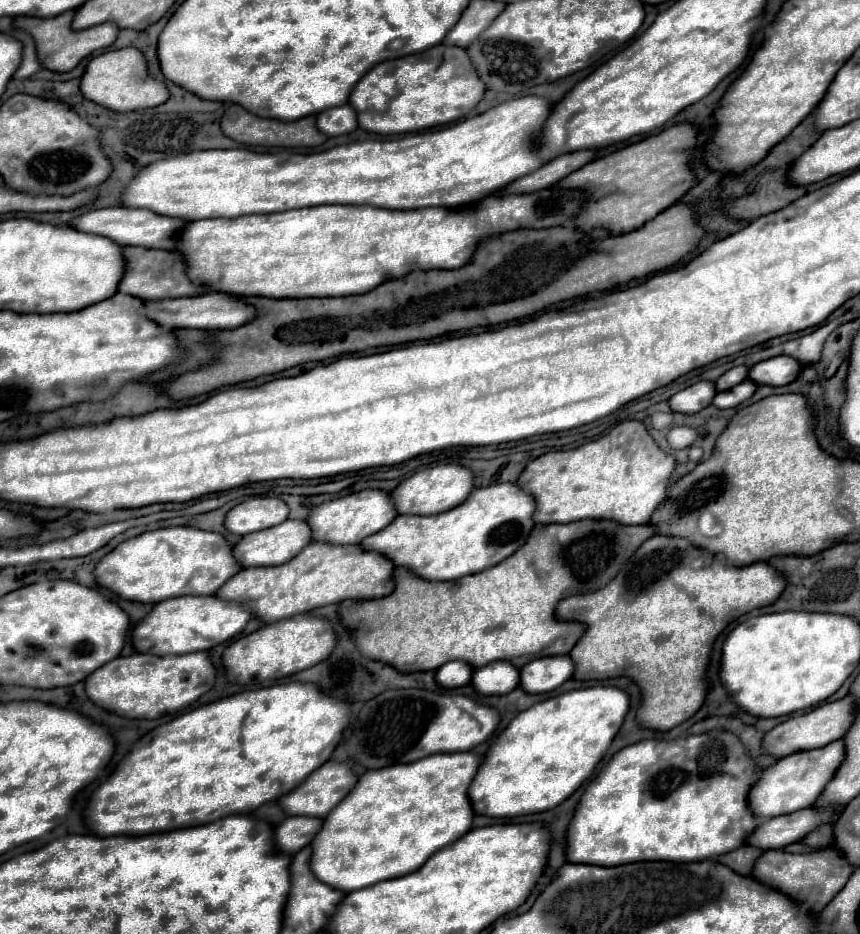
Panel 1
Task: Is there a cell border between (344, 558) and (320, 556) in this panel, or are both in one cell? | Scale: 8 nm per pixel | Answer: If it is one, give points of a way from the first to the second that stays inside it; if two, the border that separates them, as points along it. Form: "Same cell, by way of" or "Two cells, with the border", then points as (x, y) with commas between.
Same cell, by way of (333, 566)

